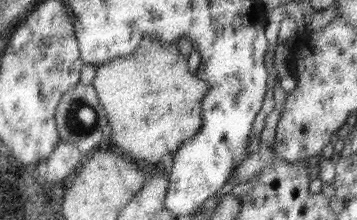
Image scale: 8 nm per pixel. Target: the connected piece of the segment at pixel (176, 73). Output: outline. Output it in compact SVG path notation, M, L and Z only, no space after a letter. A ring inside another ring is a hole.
M147 37L134 54L100 64L92 81L113 130L109 134L112 142L123 155L140 162L149 170L161 167L160 160L165 156L174 158L174 154L186 140L198 135L204 125L202 102L211 90L211 85L206 80L189 70L187 46L166 45L161 39Z

